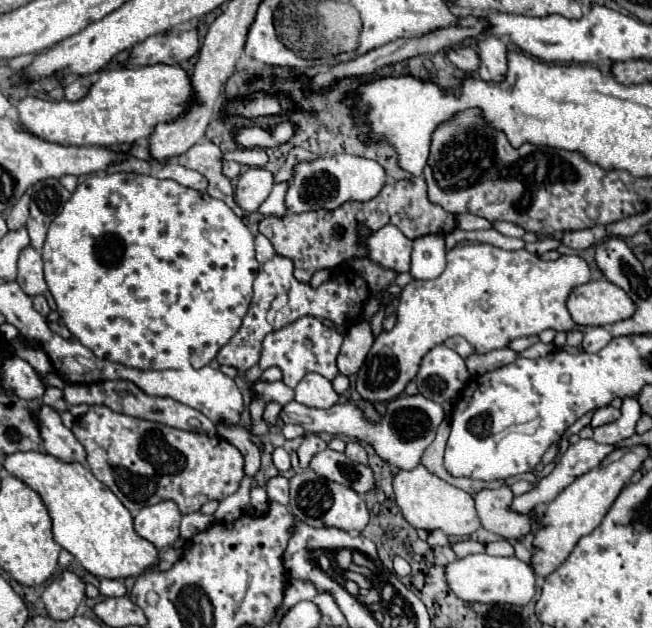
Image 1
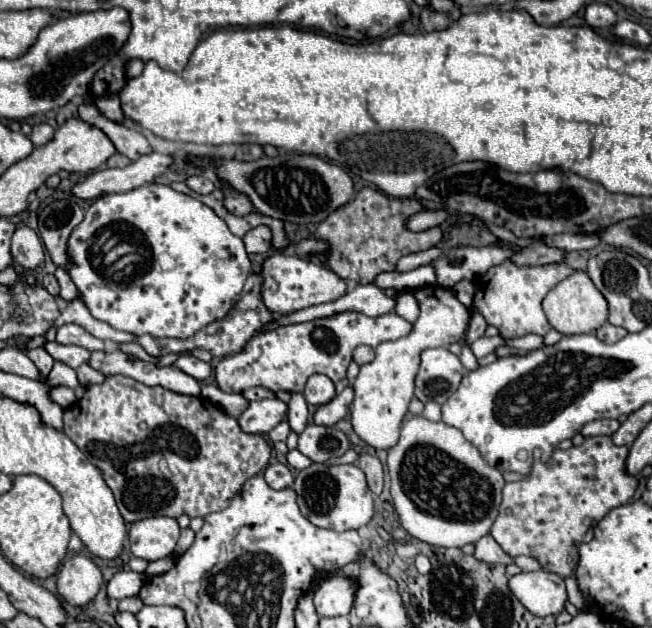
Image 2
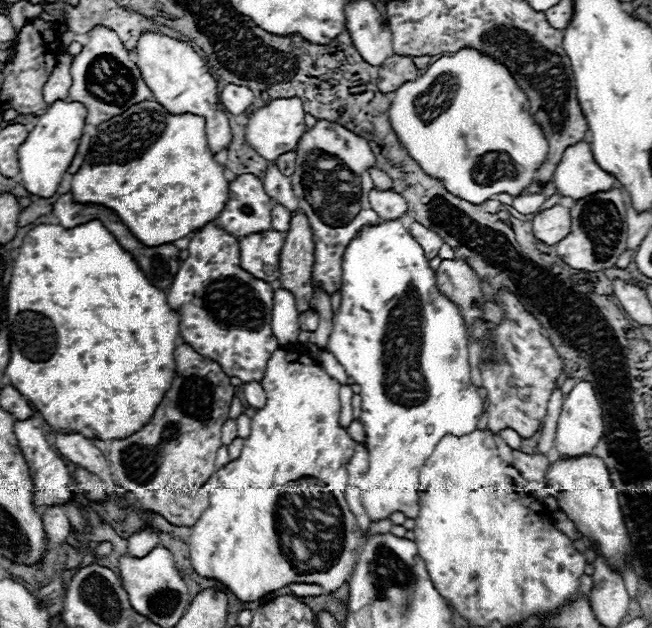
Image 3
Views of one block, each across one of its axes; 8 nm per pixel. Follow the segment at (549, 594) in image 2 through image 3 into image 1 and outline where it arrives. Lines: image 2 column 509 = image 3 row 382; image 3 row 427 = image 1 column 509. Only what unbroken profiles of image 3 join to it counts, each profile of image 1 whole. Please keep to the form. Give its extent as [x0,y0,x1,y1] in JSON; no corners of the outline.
[446,554,536,606]

